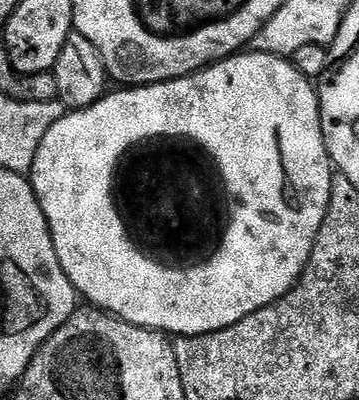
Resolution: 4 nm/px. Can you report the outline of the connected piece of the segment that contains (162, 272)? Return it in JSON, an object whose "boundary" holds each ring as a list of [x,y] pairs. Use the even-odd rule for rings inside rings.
{"boundary":[[[240,51],[181,79],[162,81],[156,85],[123,87],[118,91],[120,93],[108,92],[96,105],[68,112],[66,117],[53,123],[53,127],[49,127],[45,139],[41,139],[41,147],[37,147],[37,159],[33,159],[33,167],[29,174],[31,190],[35,193],[35,198],[39,200],[39,205],[47,220],[47,226],[51,229],[51,238],[53,247],[57,251],[57,259],[61,259],[61,267],[65,271],[65,275],[69,275],[76,290],[82,296],[84,293],[91,300],[88,302],[92,306],[114,313],[123,321],[140,325],[146,329],[157,329],[168,335],[184,337],[215,333],[219,329],[224,329],[245,319],[245,315],[253,315],[253,311],[284,297],[298,283],[300,275],[309,263],[313,243],[317,239],[317,231],[321,231],[321,223],[325,219],[325,211],[329,207],[329,195],[331,194],[333,166],[323,138],[321,115],[319,114],[319,95],[312,78],[301,75],[301,71],[297,71],[294,63],[286,57]],[[151,133],[191,133],[191,137],[199,137],[199,141],[211,145],[215,157],[219,157],[219,165],[223,165],[223,173],[227,173],[227,181],[231,181],[231,189],[235,189],[235,197],[239,197],[239,201],[243,201],[242,207],[235,212],[235,225],[231,225],[231,237],[226,237],[209,259],[188,264],[186,267],[176,267],[171,263],[158,265],[149,254],[142,253],[131,242],[131,237],[127,234],[127,225],[123,222],[124,214],[121,209],[121,214],[119,214],[119,209],[115,206],[115,197],[111,194],[111,188],[115,185],[115,177],[117,181],[117,170],[120,168],[127,150],[139,143],[139,137],[147,137]]]}

